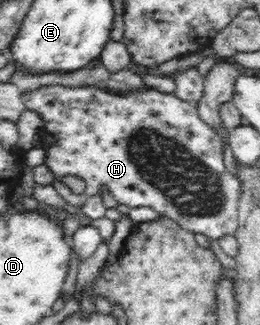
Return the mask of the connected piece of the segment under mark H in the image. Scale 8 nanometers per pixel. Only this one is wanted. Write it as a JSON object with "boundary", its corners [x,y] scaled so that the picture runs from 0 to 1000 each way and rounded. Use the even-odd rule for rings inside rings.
{"boundary":[[[327,258],[312,271],[196,262],[88,277],[81,311],[96,332],[150,351],[165,394],[204,428],[165,505],[188,523],[188,560],[258,625],[315,640],[350,603],[381,600],[396,572],[458,631],[504,640],[565,634],[746,723],[777,720],[808,735],[904,723],[919,702],[919,551],[873,526],[858,502],[858,434],[765,357],[754,320],[696,308],[669,283],[623,286],[585,271],[435,286]],[[265,535],[327,554],[335,575],[312,597],[281,597],[231,557]]]}

